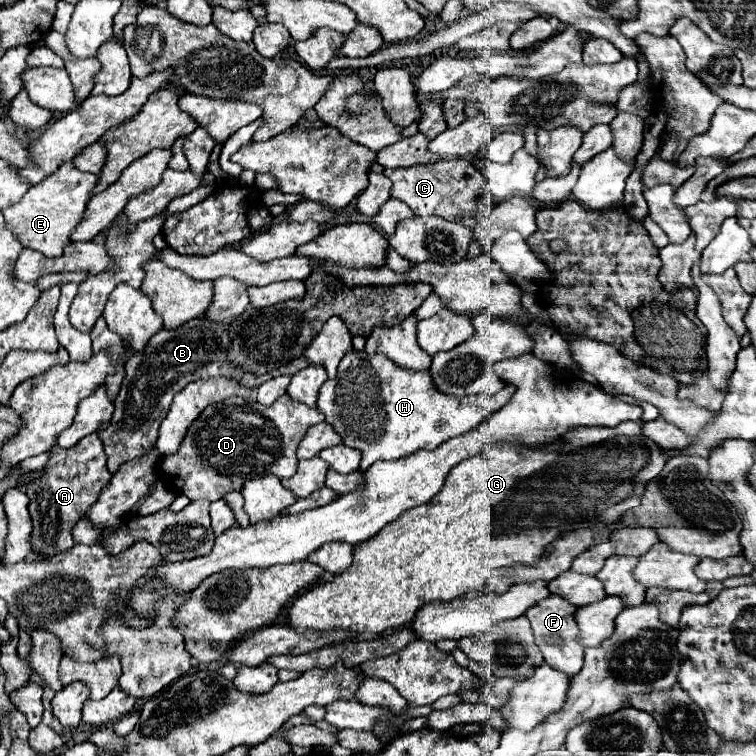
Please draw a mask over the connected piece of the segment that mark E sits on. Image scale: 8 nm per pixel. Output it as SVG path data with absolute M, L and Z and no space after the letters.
M70 161L62 163L56 173L46 177L42 183L30 187L22 197L22 201L2 211L4 225L6 229L10 229L10 233L14 233L14 237L18 237L18 241L24 247L36 249L46 257L60 257L64 247L70 243L70 233L84 215L86 203L96 183L98 183L96 175L78 171Z

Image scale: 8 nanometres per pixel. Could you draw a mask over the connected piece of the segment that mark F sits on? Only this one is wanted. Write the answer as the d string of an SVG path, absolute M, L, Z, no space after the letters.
M550 595L550 597L534 603L530 607L530 611L524 613L528 617L528 621L532 623L534 641L540 647L544 661L550 667L560 669L566 675L576 675L582 669L582 659L584 659L584 647L576 639L578 625L574 623L574 613L576 613L576 607L570 605L564 597L556 597L556 595Z

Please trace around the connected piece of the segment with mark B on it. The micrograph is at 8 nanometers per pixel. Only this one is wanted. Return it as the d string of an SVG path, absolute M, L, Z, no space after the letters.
M194 319L180 325L174 331L168 329L158 331L148 341L142 353L128 359L122 391L114 403L112 423L108 429L98 433L98 437L104 443L104 451L108 455L108 469L112 473L122 463L132 461L134 457L142 457L146 455L146 451L154 449L158 427L164 421L174 395L182 391L188 383L210 377L230 377L230 379L238 377L240 383L244 385L244 371L230 365L226 355L228 347L230 337L224 329L224 323Z

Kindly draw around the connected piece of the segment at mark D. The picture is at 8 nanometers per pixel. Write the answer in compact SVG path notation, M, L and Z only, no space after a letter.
M282 395L270 407L256 401L244 401L230 397L222 403L214 403L188 429L180 451L160 461L160 473L164 483L194 499L218 501L230 491L242 491L244 481L250 477L276 475L288 479L296 473L296 447L306 435L308 427L324 421L318 409L310 409L304 403L294 401L290 395Z

